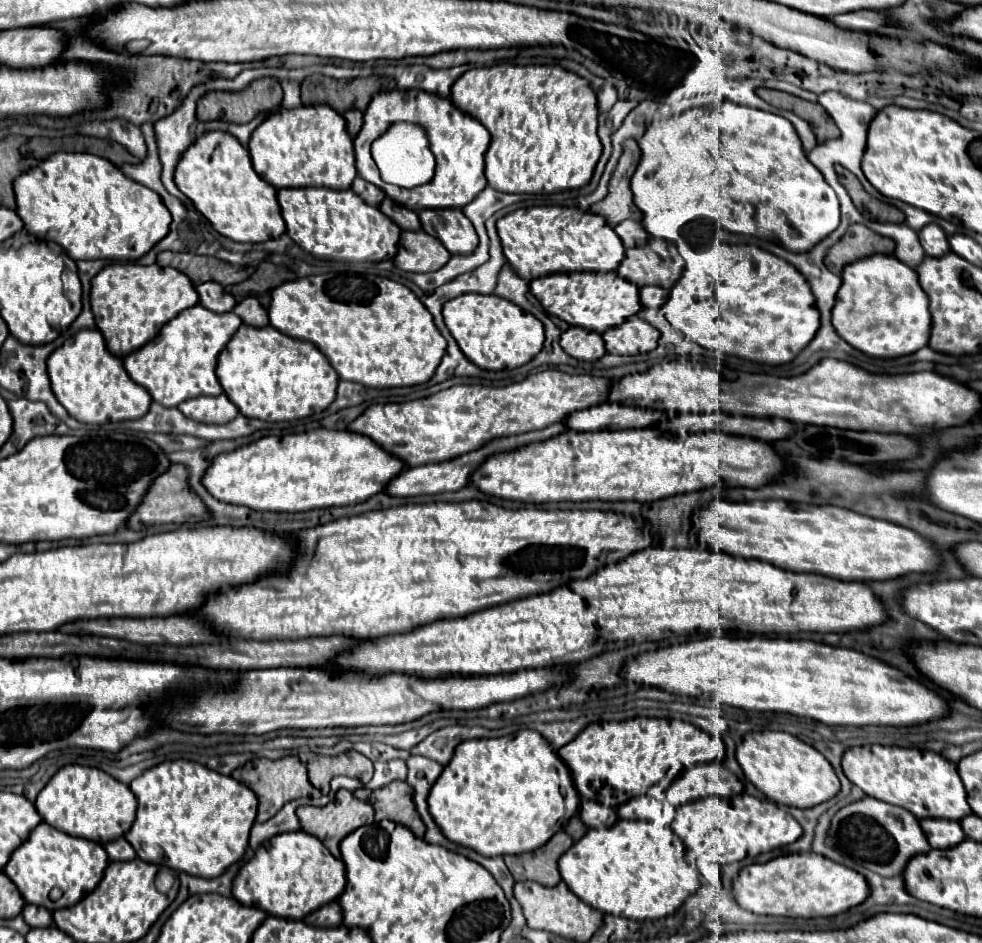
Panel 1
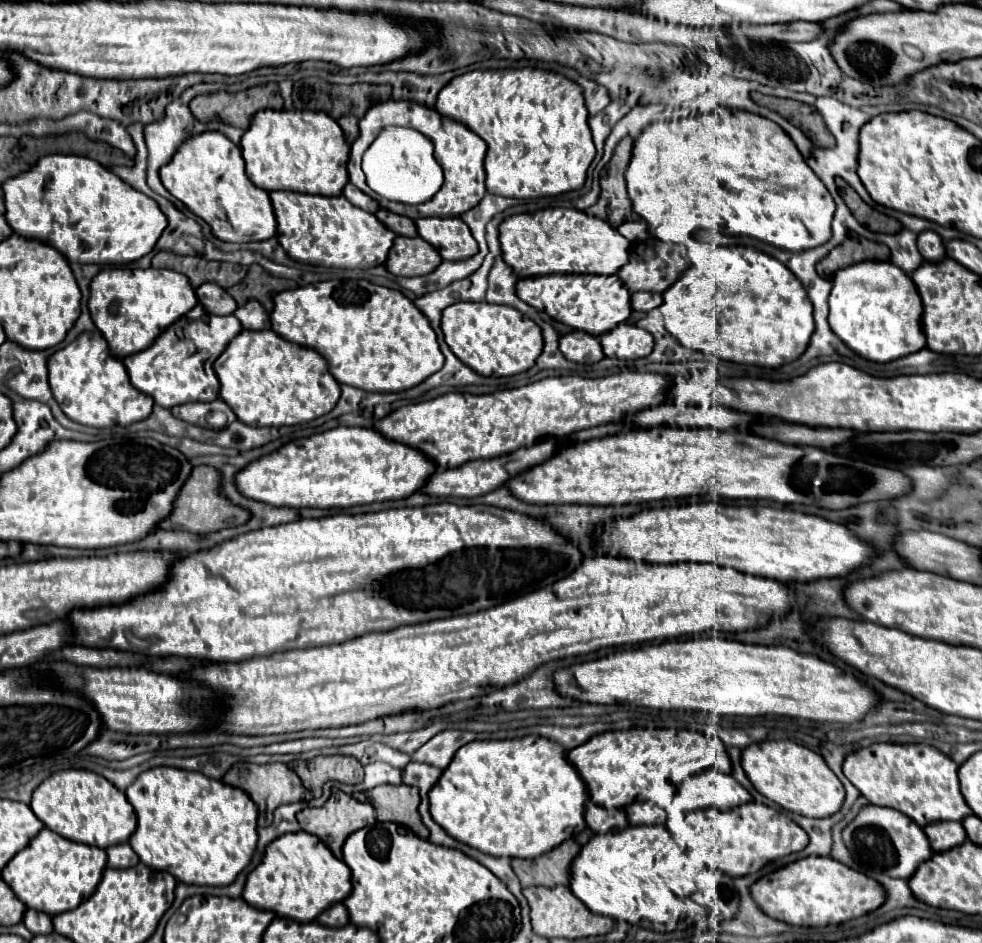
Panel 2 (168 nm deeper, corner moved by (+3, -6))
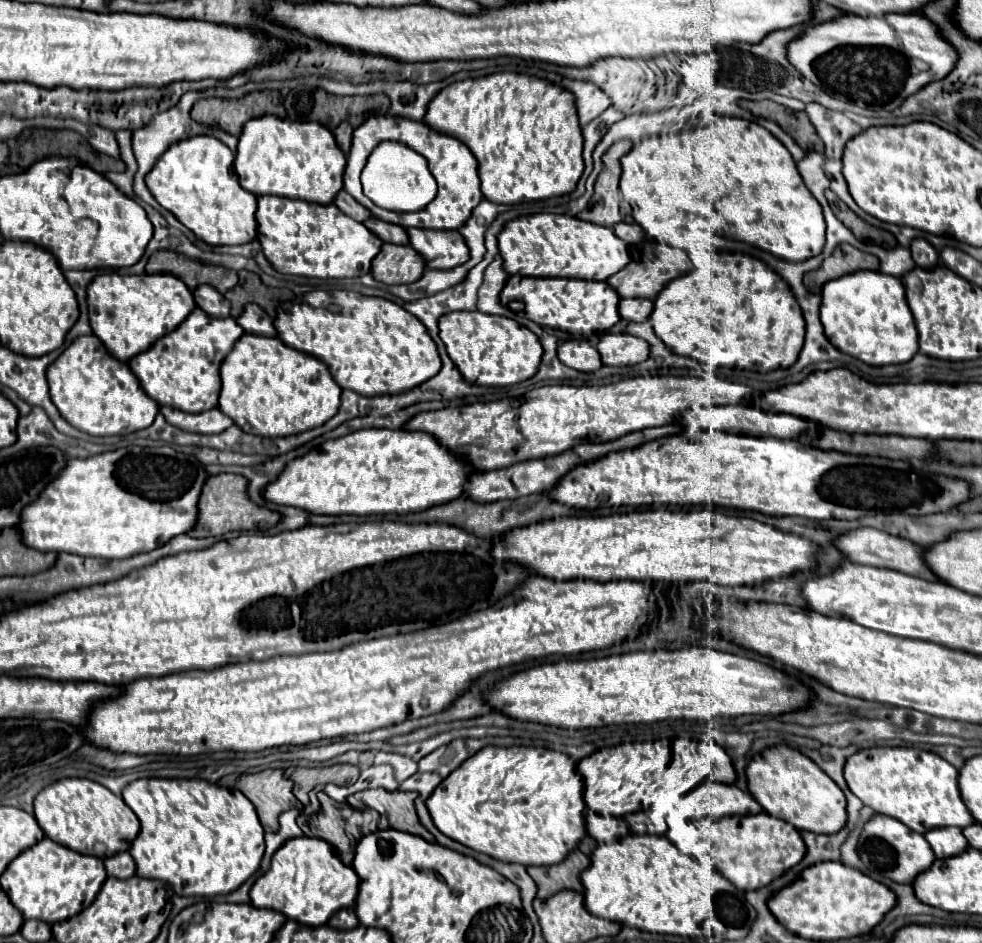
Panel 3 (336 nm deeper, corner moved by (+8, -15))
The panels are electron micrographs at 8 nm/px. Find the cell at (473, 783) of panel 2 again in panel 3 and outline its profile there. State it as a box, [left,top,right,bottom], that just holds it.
[427,746,587,866]

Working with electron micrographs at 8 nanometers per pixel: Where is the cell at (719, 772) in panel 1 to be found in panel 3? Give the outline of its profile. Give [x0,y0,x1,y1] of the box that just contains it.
[687,782,763,820]

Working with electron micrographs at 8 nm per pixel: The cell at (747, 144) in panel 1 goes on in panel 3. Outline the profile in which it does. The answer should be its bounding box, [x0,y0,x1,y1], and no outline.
[621,116,825,262]

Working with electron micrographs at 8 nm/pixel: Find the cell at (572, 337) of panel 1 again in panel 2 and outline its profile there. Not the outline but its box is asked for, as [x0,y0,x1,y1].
[560,331,604,363]

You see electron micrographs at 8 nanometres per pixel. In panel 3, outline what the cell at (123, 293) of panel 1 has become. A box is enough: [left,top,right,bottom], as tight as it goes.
[87,274,195,362]

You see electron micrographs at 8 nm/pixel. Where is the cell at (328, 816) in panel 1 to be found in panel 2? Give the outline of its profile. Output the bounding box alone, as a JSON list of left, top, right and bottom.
[298,793,376,859]

